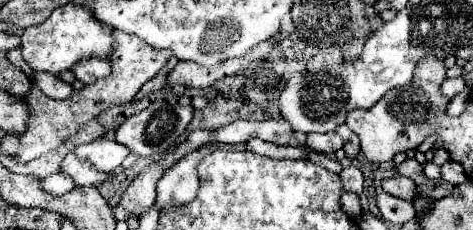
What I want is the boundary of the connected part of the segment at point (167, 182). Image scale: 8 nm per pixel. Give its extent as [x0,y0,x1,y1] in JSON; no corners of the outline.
[155,144,226,211]

